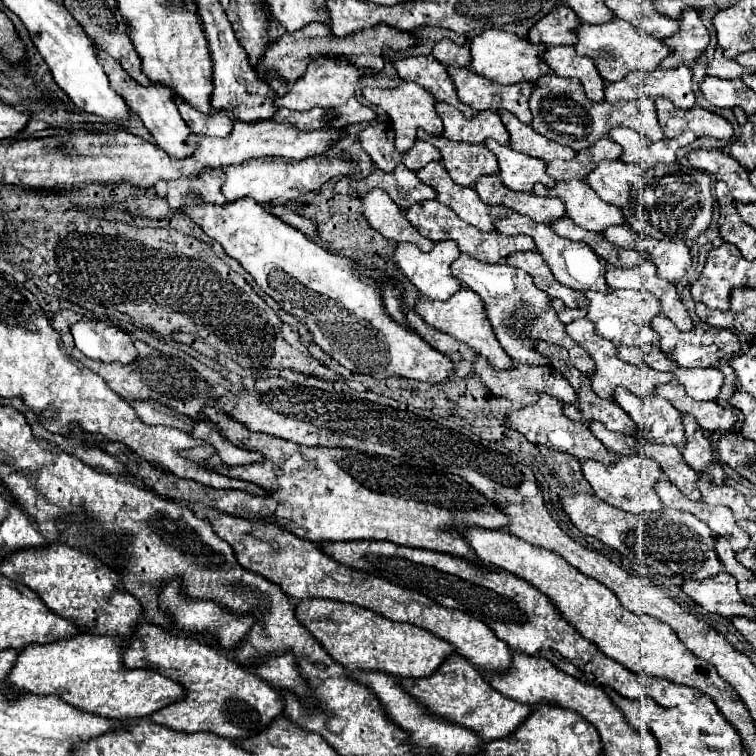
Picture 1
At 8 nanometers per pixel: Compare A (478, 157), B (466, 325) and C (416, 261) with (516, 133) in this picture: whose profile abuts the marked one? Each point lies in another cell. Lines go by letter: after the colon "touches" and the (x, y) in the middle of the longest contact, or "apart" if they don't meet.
A: apart
B: apart
C: apart

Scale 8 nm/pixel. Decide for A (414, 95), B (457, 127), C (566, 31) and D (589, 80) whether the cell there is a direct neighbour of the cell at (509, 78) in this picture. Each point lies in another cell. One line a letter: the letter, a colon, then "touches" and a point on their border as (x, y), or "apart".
A: apart
B: apart
C: touches (537, 43)
D: touches (546, 62)

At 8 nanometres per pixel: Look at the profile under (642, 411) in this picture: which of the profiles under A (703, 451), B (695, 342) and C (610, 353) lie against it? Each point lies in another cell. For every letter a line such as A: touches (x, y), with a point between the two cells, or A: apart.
A: touches (684, 431)
B: apart
C: touches (631, 392)

